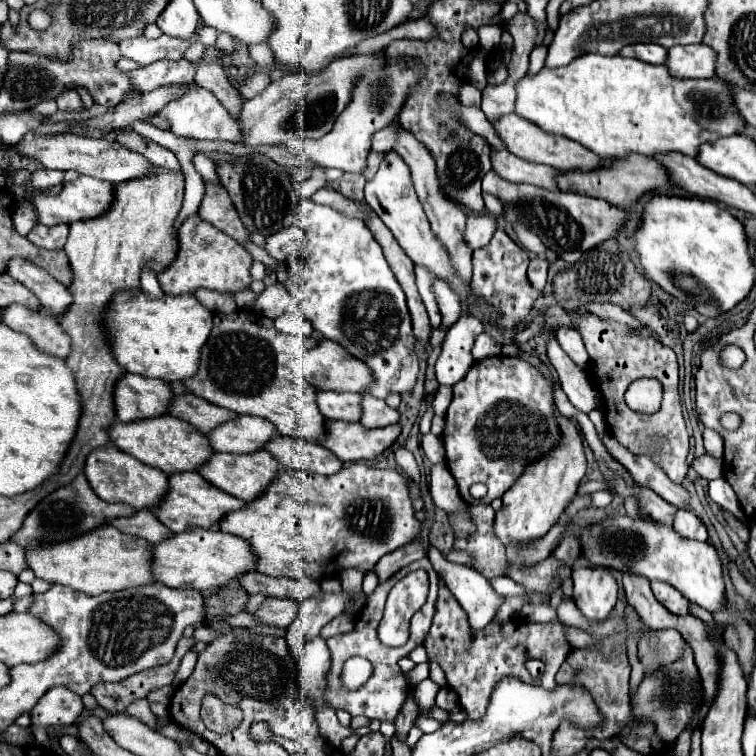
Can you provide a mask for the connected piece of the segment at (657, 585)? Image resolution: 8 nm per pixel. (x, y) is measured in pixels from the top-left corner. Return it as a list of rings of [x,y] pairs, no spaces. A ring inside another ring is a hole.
[[[654,580],[652,592],[660,600],[660,604],[666,606],[670,612],[674,612],[674,614],[686,614],[688,612],[688,604],[690,602],[674,586],[670,586],[666,582],[656,582]]]

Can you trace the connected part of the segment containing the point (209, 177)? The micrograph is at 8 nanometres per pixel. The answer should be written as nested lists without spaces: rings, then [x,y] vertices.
[[[196,154],[194,156],[194,168],[202,176],[204,184],[216,184],[216,186],[220,184],[220,178],[218,178],[218,172],[216,172],[216,164],[210,158],[206,158],[204,154]]]

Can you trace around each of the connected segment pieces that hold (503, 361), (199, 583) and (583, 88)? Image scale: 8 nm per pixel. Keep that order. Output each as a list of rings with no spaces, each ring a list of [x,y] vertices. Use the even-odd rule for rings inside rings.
[[[508,356],[474,362],[464,380],[454,384],[454,398],[446,412],[442,440],[446,448],[446,466],[466,502],[476,502],[470,496],[470,486],[476,482],[488,486],[488,494],[482,502],[502,498],[528,464],[548,456],[560,444],[562,430],[552,392],[552,382],[538,366],[524,358]]]
[[[190,528],[158,544],[148,544],[148,548],[152,556],[150,564],[152,564],[154,578],[170,588],[216,590],[228,584],[232,578],[238,578],[240,574],[254,570],[256,566],[248,542],[244,542],[238,536],[224,534],[220,530],[210,530],[210,528]]]
[[[582,54],[564,68],[542,68],[538,74],[526,74],[516,84],[514,112],[548,134],[576,140],[600,158],[626,156],[626,152],[654,156],[668,150],[696,156],[700,144],[738,134],[746,128],[746,122],[734,112],[734,108],[730,108],[730,96],[726,96],[726,88],[718,84],[718,78],[674,80],[666,72],[666,66],[652,66],[636,58],[602,54]]]

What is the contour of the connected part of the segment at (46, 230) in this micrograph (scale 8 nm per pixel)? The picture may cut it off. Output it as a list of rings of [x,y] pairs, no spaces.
[[[36,224],[28,236],[26,236],[32,244],[36,244],[38,248],[46,248],[46,250],[62,250],[68,238],[68,224],[56,224],[56,226],[42,226]]]

